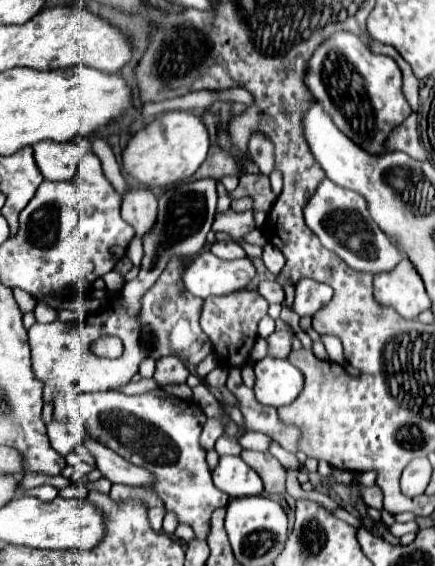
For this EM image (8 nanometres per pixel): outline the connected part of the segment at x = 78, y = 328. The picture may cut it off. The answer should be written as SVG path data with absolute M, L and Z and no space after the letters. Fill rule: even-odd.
M173 258L167 264L165 272L149 288L149 292L145 292L145 296L141 298L141 308L135 316L131 316L123 308L121 298L115 296L103 306L101 312L83 316L75 322L67 322L67 324L65 322L49 322L49 324L35 322L29 328L31 361L35 376L43 384L63 394L81 394L81 392L119 390L139 372L139 364L145 358L159 360L163 356L177 356L197 366L205 356L209 356L209 352L213 352L213 346L199 326L203 300L191 296L183 288L181 272L183 272L183 260ZM103 334L119 336L123 340L125 350L121 358L107 360L107 358L95 356L89 350L93 340L97 340Z

